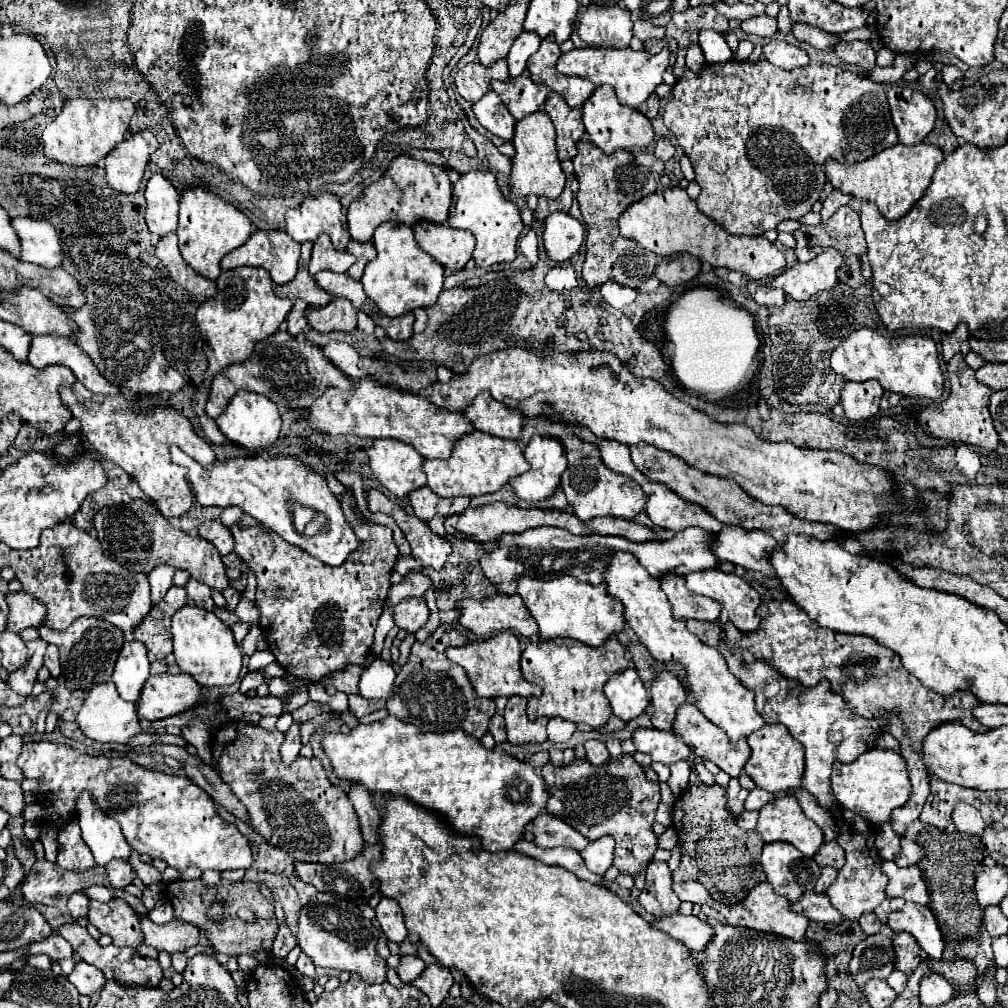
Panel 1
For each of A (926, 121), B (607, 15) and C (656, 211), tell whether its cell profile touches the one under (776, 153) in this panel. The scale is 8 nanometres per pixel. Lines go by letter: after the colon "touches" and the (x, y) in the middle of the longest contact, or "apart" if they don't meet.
A: touches (889, 114)
B: apart
C: touches (721, 224)

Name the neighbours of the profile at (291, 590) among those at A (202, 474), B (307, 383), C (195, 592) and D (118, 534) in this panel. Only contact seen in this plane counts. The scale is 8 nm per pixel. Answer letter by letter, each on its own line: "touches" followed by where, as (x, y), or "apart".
A: touches (312, 553)
B: apart
C: apart
D: touches (232, 538)

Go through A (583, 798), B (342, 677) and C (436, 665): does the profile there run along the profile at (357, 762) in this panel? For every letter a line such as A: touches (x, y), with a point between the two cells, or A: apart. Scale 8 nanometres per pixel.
A: touches (546, 788)
B: apart
C: touches (434, 731)

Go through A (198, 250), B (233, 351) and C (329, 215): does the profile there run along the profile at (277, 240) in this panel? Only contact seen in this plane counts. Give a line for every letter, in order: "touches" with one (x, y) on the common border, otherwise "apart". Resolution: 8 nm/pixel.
A: touches (232, 250)
B: touches (253, 266)
C: touches (293, 238)

